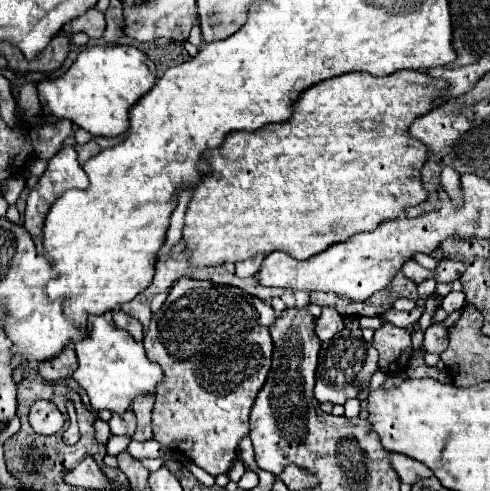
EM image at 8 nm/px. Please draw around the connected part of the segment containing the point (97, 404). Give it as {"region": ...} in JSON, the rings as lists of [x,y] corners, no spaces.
{"region":[[[105,316],[89,318],[87,338],[75,342],[75,352],[79,368],[73,372],[73,380],[87,392],[95,412],[109,410],[111,414],[123,416],[137,396],[155,394],[157,386],[163,382],[163,370],[147,358],[143,342],[135,340],[127,330],[117,328]]]}

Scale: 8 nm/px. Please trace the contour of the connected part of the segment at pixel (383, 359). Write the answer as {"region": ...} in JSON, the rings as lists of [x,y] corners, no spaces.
{"region":[[[383,324],[373,336],[373,346],[379,352],[379,370],[385,374],[397,374],[409,362],[411,334],[405,328]]]}

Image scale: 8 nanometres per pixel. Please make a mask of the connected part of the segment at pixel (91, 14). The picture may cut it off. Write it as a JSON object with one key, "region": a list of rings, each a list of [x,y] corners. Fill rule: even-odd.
{"region":[[[89,8],[83,16],[79,16],[77,20],[71,20],[65,26],[65,30],[71,34],[85,32],[89,38],[101,38],[101,34],[105,30],[105,18],[97,8]]]}

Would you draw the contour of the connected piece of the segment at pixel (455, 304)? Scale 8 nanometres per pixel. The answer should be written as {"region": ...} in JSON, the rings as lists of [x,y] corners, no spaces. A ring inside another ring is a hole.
{"region":[[[449,292],[443,298],[443,310],[449,314],[453,310],[461,310],[465,306],[465,294],[463,292]]]}

